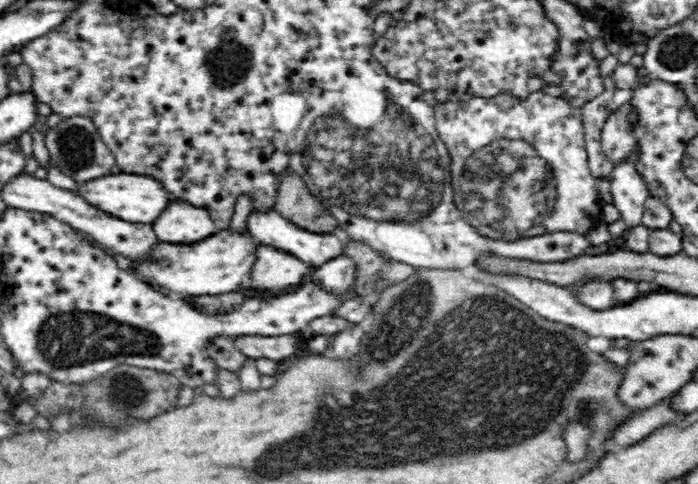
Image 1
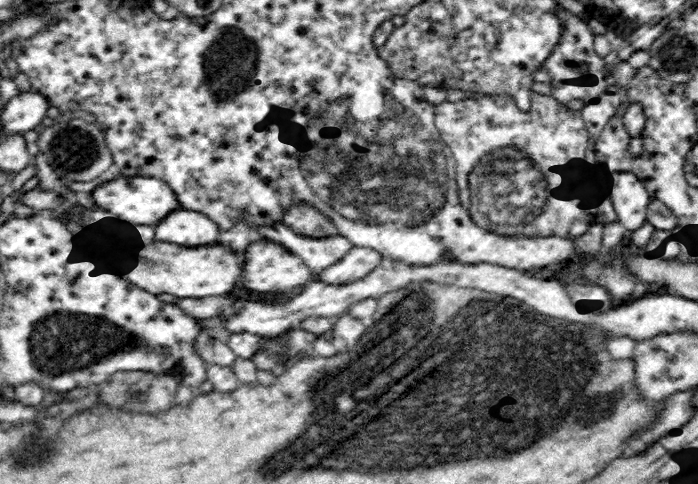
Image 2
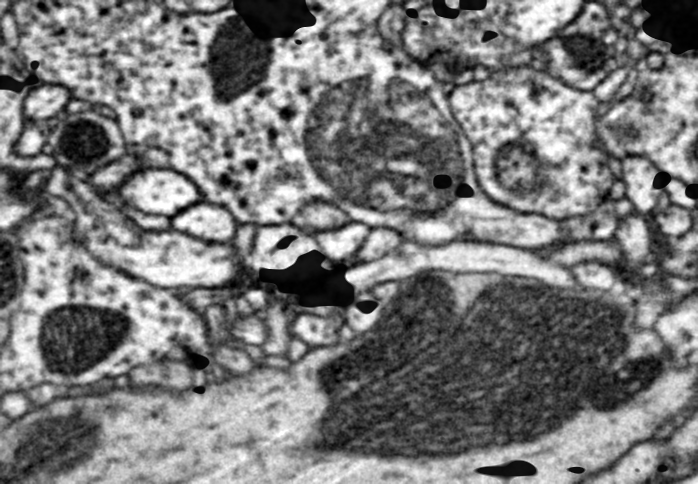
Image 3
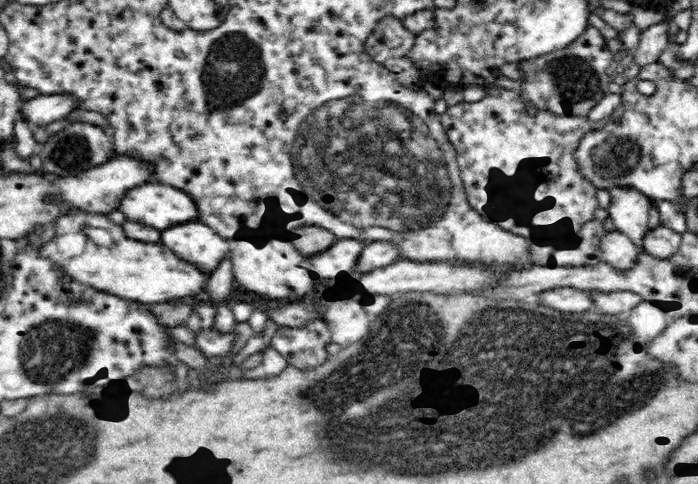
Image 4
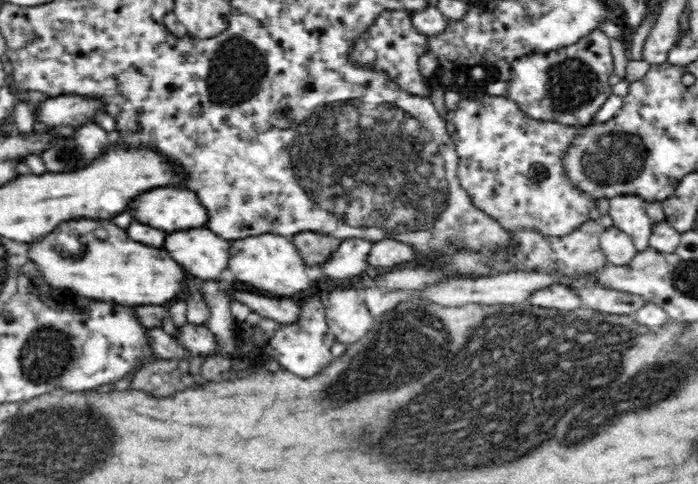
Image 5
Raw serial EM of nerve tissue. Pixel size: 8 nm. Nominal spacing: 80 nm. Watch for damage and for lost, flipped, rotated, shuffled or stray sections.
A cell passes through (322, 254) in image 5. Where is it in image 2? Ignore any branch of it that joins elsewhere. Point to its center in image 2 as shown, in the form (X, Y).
(306, 220)

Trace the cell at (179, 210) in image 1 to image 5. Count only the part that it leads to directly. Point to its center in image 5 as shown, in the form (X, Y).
(205, 254)

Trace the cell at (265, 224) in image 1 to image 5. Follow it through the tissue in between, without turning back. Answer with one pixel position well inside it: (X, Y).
(352, 259)

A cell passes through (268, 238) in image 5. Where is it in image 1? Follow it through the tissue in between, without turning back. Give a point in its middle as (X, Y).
(278, 271)

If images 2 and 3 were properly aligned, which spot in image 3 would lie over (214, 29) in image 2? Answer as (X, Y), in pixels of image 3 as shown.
(222, 17)

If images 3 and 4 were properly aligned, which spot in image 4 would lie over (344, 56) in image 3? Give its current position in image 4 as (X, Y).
(334, 72)

